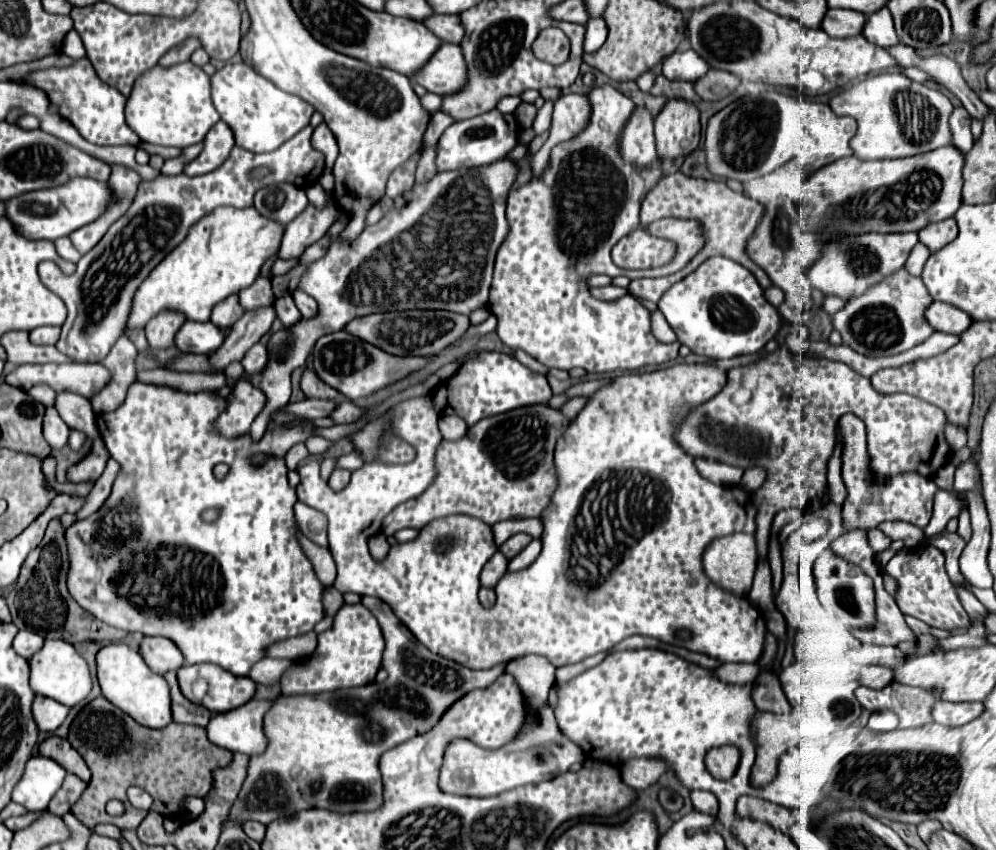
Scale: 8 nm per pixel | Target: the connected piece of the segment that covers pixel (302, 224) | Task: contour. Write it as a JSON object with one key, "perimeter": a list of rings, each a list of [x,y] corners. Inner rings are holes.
{"perimeter":[[[328,193],[328,207],[318,211],[312,205],[308,205],[306,213],[298,217],[298,221],[292,221],[284,229],[284,237],[280,243],[280,257],[290,259],[290,257],[300,257],[304,249],[312,243],[316,243],[320,237],[326,235],[328,227],[338,219],[342,211],[338,205],[334,205],[332,195]]]}

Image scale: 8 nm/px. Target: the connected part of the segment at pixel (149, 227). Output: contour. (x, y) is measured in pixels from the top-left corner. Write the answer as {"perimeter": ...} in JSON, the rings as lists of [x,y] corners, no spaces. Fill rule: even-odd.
{"perimeter":[[[308,125],[276,151],[260,155],[242,147],[234,147],[222,167],[200,177],[186,177],[180,173],[174,177],[158,175],[154,181],[142,181],[130,209],[106,231],[92,251],[80,257],[74,275],[64,277],[56,263],[42,261],[38,265],[42,283],[58,293],[68,307],[68,319],[64,321],[62,335],[56,343],[64,345],[64,355],[74,363],[100,363],[122,335],[130,301],[142,279],[146,279],[148,273],[186,239],[190,227],[202,217],[210,215],[222,205],[232,205],[236,209],[252,207],[254,193],[274,183],[290,181],[302,189],[316,183],[324,171],[324,157],[310,145],[310,135],[312,127]],[[260,165],[272,169],[270,177],[264,177],[262,181],[250,181],[246,173]]]}

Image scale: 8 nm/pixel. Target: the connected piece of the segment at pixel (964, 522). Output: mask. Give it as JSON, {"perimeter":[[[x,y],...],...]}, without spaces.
{"perimeter":[[[962,511],[960,515],[958,515],[958,519],[960,519],[960,527],[958,527],[958,535],[962,537],[962,539],[970,539],[972,537],[972,529],[970,529],[970,515],[968,515],[968,511]]]}

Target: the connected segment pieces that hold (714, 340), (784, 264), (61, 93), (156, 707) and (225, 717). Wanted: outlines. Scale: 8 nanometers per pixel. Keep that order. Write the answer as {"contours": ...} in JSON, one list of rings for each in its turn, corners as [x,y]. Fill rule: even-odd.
{"contours":[[[[710,257],[686,279],[672,285],[658,301],[658,309],[682,345],[710,359],[730,359],[762,351],[782,323],[778,309],[764,299],[764,289],[756,277],[726,257]]],[[[954,145],[896,161],[862,161],[858,157],[846,157],[814,171],[804,181],[802,205],[792,203],[790,193],[786,193],[786,165],[782,165],[768,175],[744,183],[746,195],[766,207],[764,219],[754,231],[746,251],[768,273],[772,283],[782,289],[782,277],[786,273],[806,273],[818,259],[818,245],[838,233],[920,231],[932,221],[954,217],[962,205],[964,161],[966,155]]],[[[86,57],[76,59],[68,67],[48,67],[32,71],[24,77],[24,83],[42,89],[48,95],[50,103],[58,109],[58,113],[64,119],[68,119],[86,141],[98,145],[134,145],[134,147],[140,143],[140,137],[134,131],[130,131],[124,117],[126,97],[116,87],[104,83],[96,75],[92,63]]],[[[112,643],[98,651],[96,663],[98,663],[98,683],[102,689],[102,695],[112,705],[122,709],[130,717],[134,717],[134,721],[138,721],[140,725],[146,725],[152,729],[162,729],[172,723],[170,687],[164,675],[150,671],[150,667],[144,663],[138,651],[130,649],[126,643]]],[[[252,699],[230,713],[216,713],[206,727],[214,745],[248,757],[262,755],[268,747],[264,733],[264,715],[274,705],[274,699]]]]}

